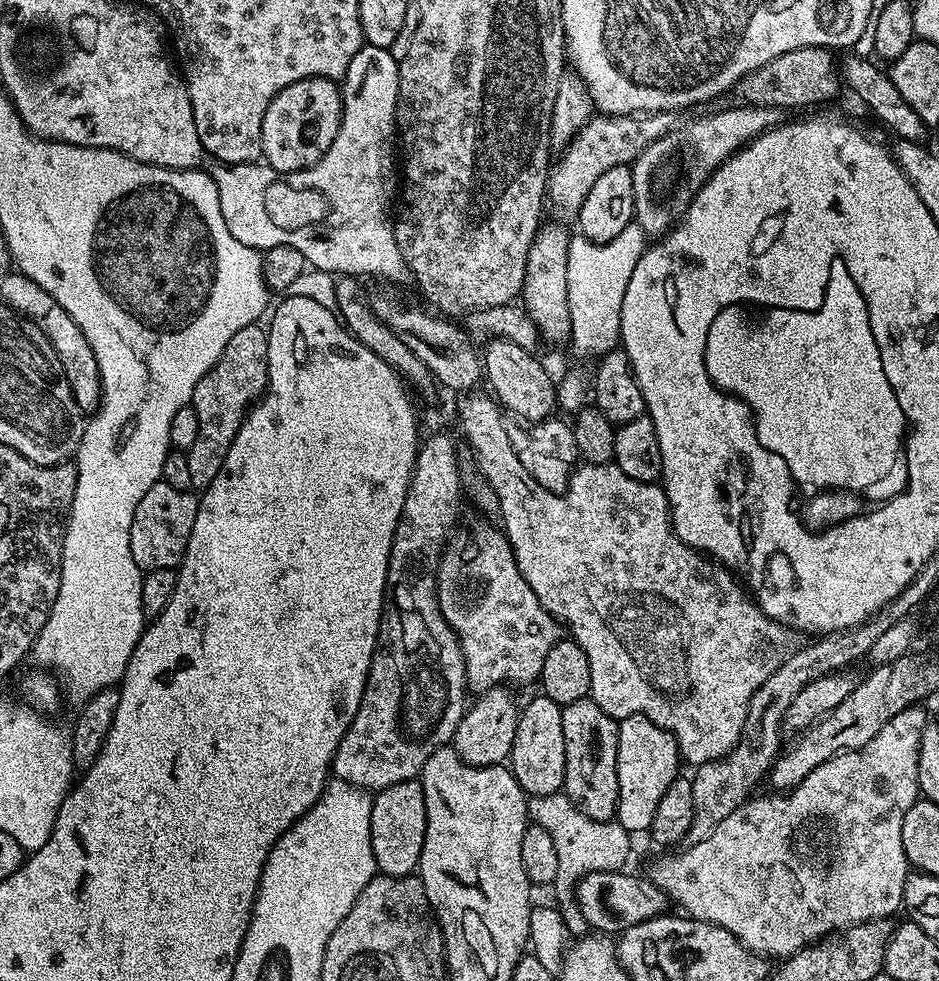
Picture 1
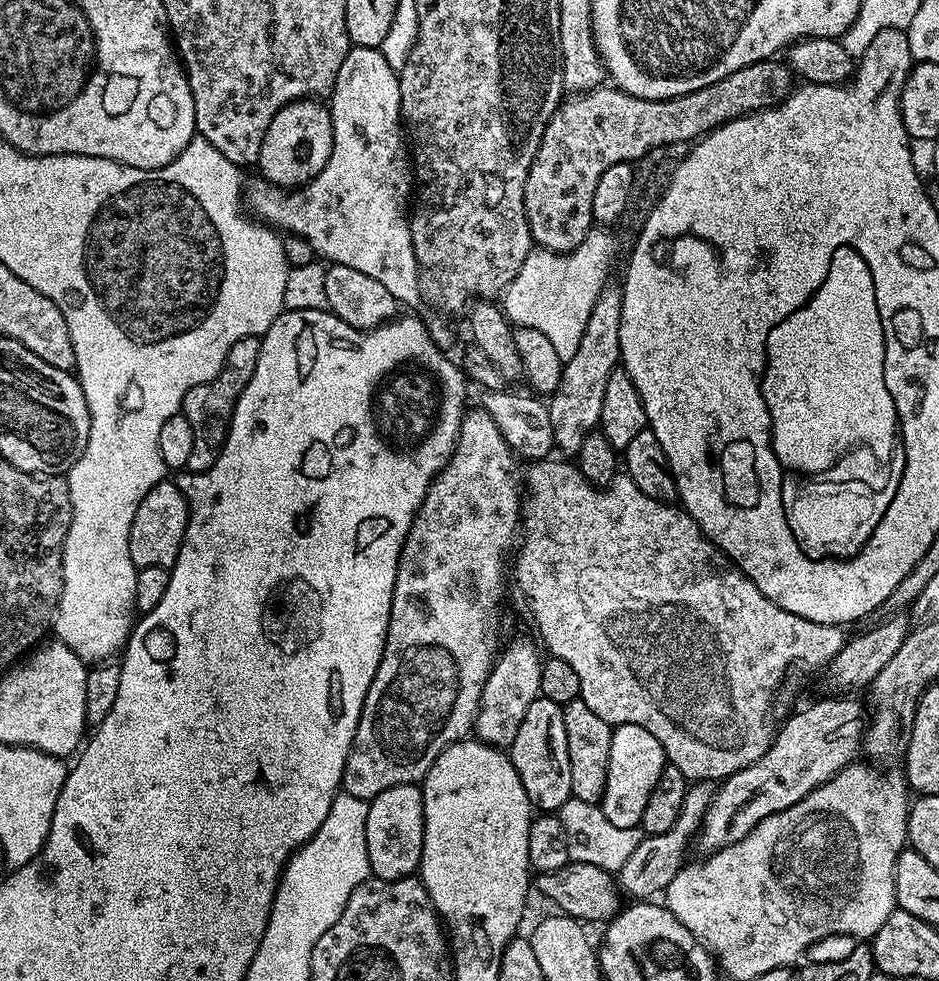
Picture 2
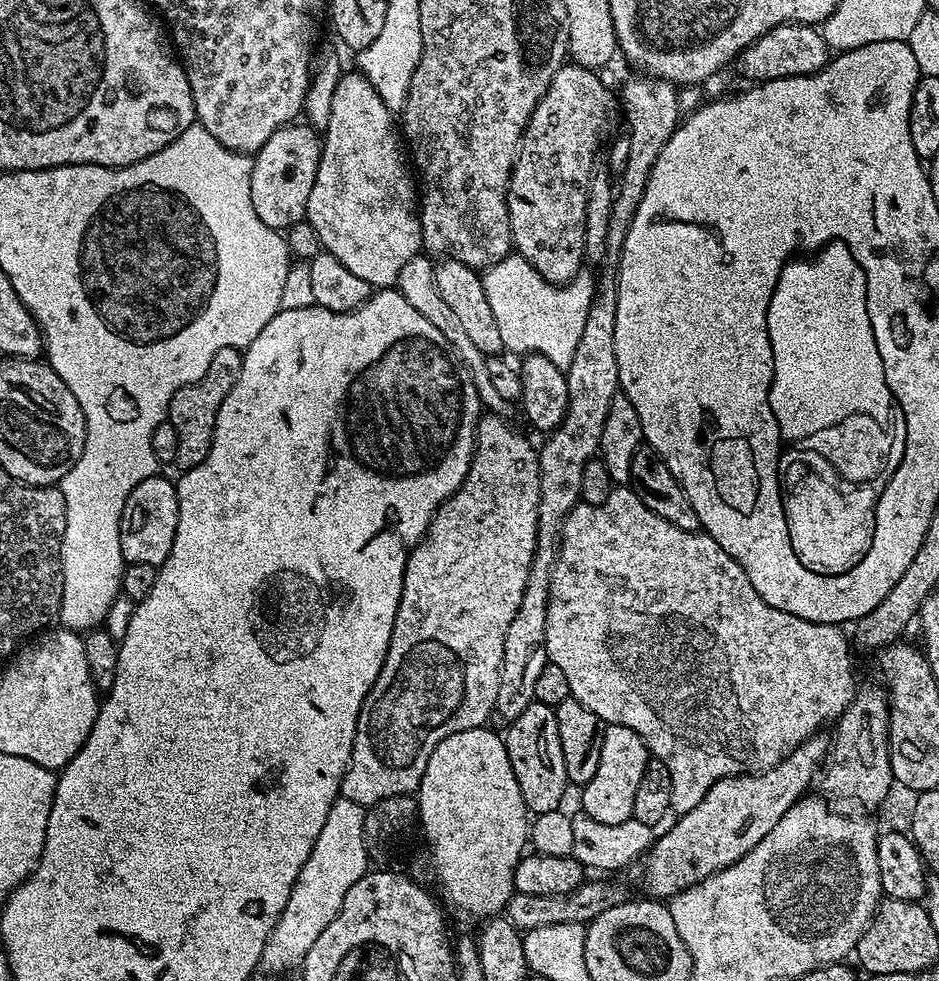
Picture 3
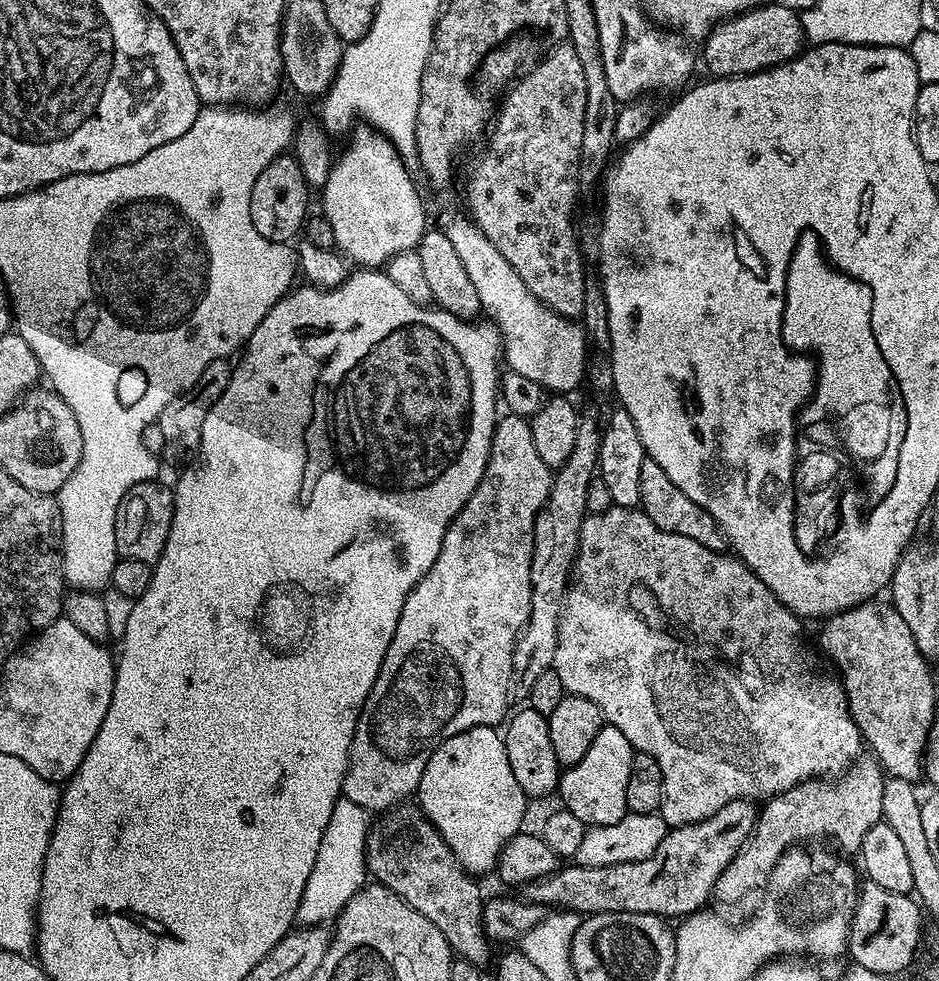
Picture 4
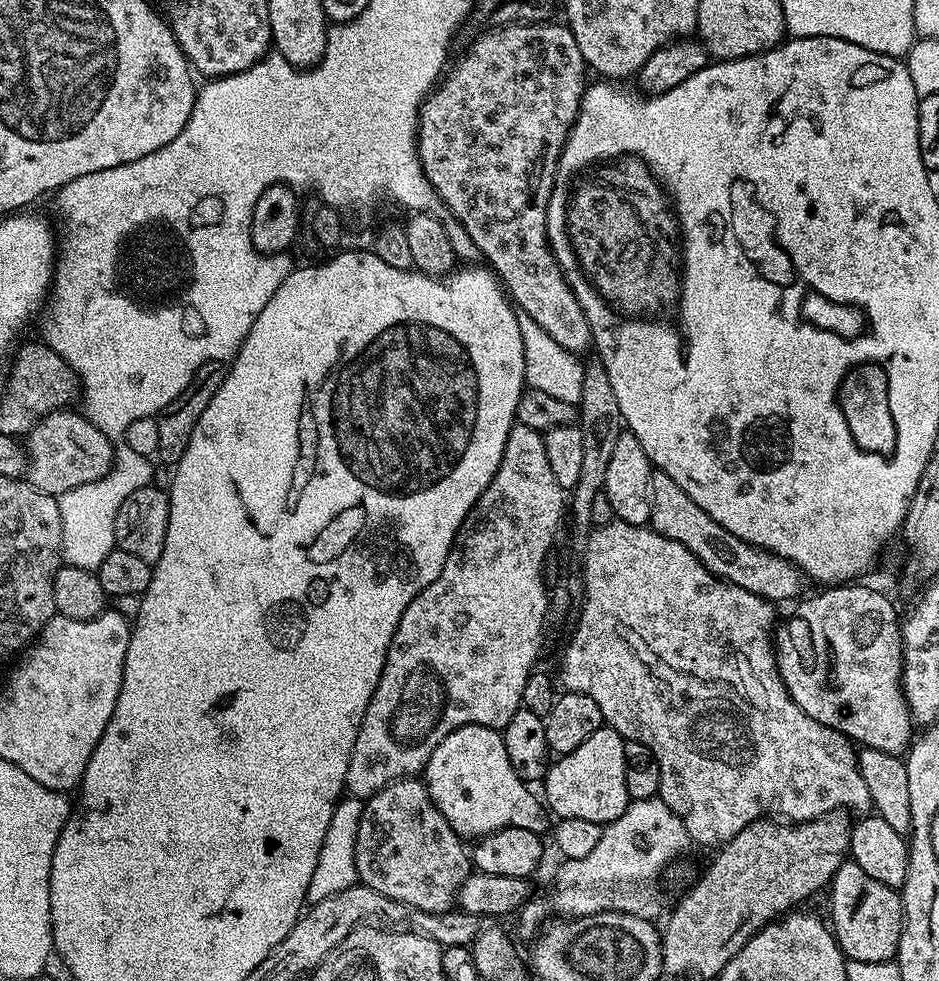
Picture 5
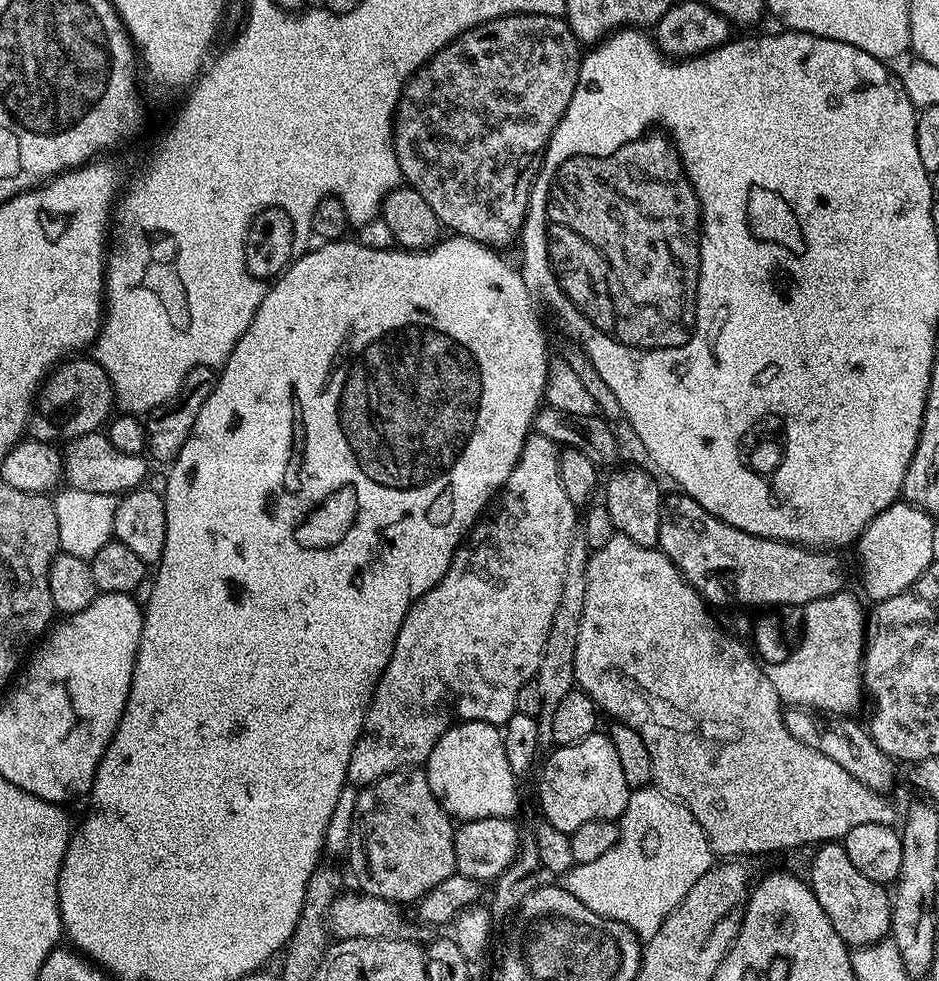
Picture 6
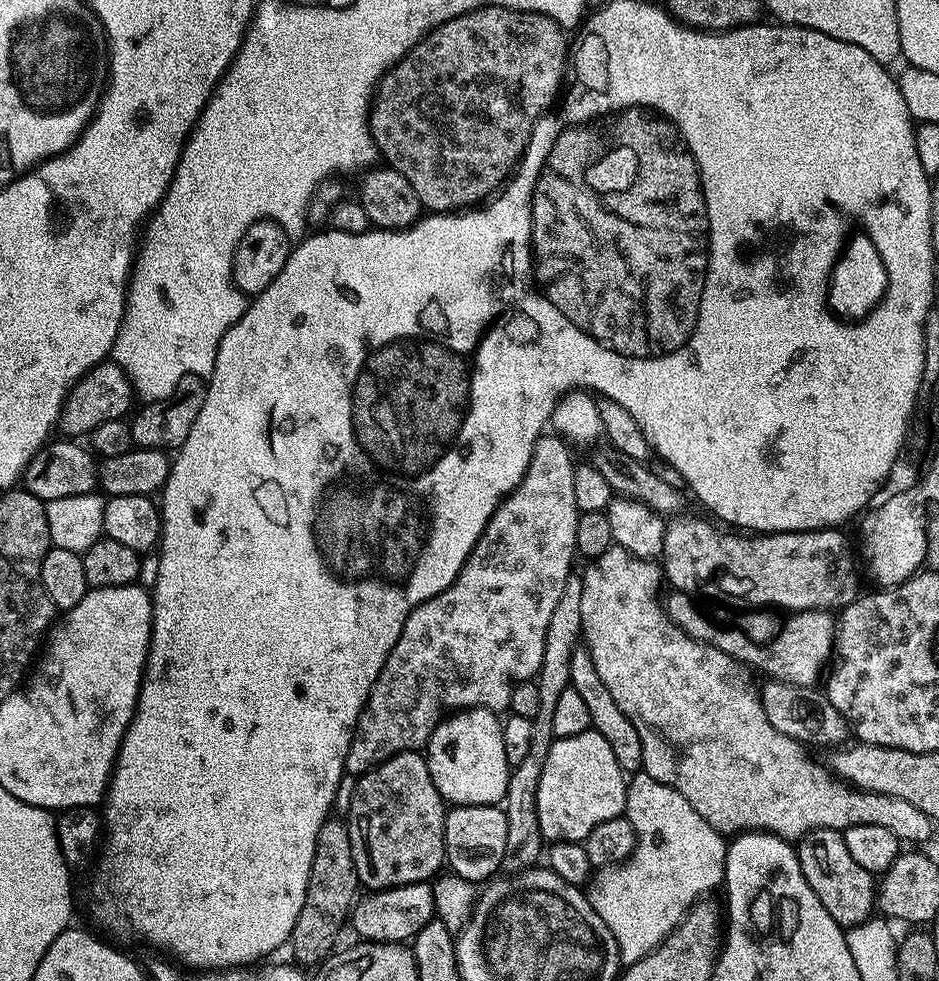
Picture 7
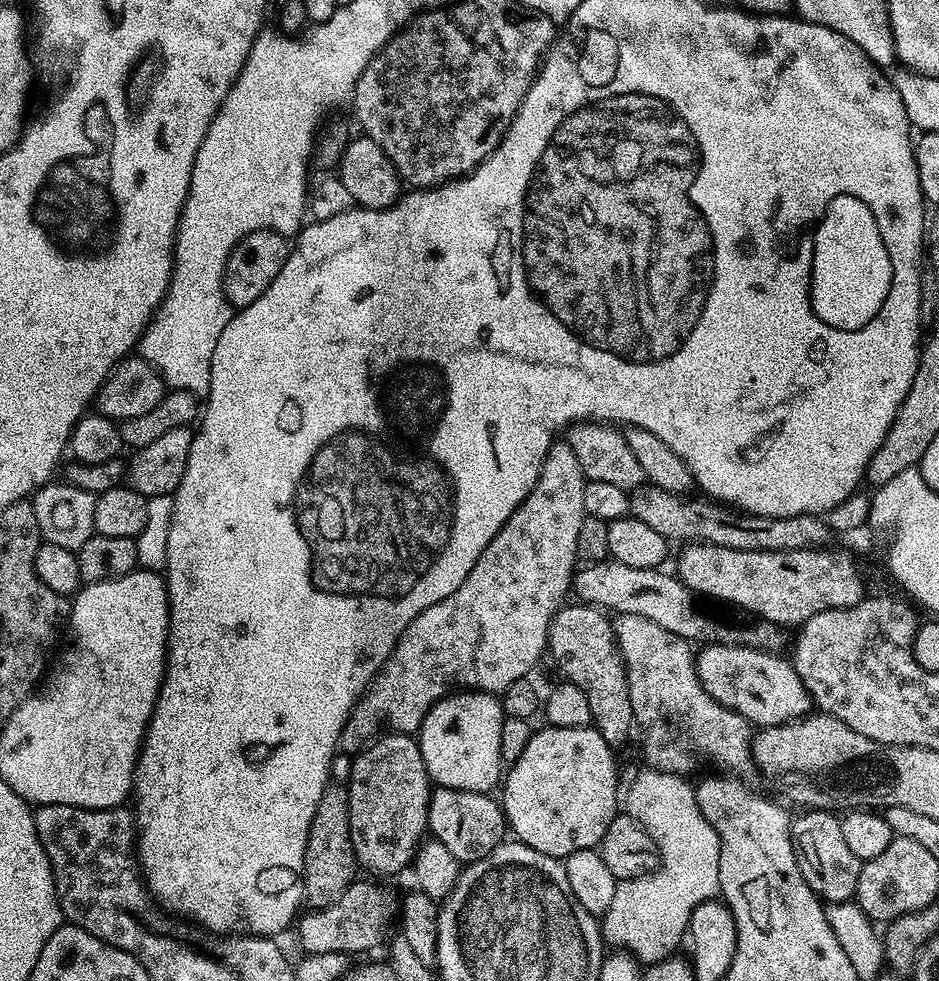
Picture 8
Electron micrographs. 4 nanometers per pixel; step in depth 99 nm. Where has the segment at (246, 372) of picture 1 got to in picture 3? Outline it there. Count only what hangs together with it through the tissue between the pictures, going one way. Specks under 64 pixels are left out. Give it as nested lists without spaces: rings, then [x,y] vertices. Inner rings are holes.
[[[227,348],[218,350],[210,362],[210,370],[198,382],[187,384],[178,389],[174,398],[170,398],[167,423],[174,426],[178,434],[178,454],[174,461],[175,467],[187,470],[198,466],[206,458],[208,447],[212,445],[212,431],[216,425],[216,415],[230,390],[238,382],[244,357],[241,349]]]

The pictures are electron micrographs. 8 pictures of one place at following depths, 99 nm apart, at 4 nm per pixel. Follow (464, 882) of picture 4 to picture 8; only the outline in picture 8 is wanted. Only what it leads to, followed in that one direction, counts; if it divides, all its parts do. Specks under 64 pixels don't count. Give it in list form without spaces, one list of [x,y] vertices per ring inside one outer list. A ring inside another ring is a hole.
[[[384,732],[377,736],[368,747],[355,753],[346,787],[350,838],[354,842],[359,867],[369,868],[380,876],[392,876],[403,868],[405,871],[415,860],[416,849],[428,832],[428,807],[433,790],[417,737],[406,732]]]

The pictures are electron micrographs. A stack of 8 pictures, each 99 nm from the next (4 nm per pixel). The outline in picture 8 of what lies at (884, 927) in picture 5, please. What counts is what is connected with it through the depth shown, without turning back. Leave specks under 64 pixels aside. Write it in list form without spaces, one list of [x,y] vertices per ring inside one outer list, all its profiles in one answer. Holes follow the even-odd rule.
[[[808,810],[800,815],[804,816],[797,815],[792,821],[792,845],[796,851],[798,870],[802,870],[802,878],[806,878],[810,890],[815,892],[821,901],[828,904],[843,904],[851,901],[856,895],[858,874],[862,862],[846,846],[840,825],[840,816],[828,810]]]

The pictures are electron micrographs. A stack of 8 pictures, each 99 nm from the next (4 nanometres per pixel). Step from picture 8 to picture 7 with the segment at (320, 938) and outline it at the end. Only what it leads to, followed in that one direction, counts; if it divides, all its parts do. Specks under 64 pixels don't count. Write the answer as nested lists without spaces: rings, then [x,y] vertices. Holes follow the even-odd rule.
[[[403,884],[397,888],[382,888],[361,895],[353,904],[350,913],[350,928],[357,932],[364,942],[398,944],[411,941],[436,916],[432,884]]]

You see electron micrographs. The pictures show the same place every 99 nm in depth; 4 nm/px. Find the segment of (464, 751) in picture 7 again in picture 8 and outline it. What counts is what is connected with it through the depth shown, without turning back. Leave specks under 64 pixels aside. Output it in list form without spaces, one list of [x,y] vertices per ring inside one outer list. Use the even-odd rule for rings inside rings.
[[[456,690],[443,696],[426,714],[418,733],[418,743],[422,750],[429,781],[442,788],[491,793],[492,787],[495,784],[497,787],[502,780],[500,739],[502,738],[504,717],[504,707],[500,704],[499,695],[475,690]]]

